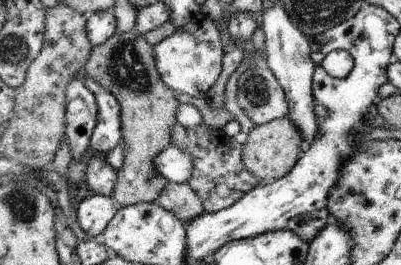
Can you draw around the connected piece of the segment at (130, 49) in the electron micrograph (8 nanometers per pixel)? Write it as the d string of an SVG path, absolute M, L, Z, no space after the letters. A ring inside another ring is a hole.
M134 29L117 33L104 45L93 48L93 58L85 67L88 77L98 80L114 92L122 105L125 120L125 162L119 170L119 181L113 196L123 207L159 200L169 179L157 168L157 157L174 145L174 127L178 125L179 93L163 78L158 67L155 46Z

